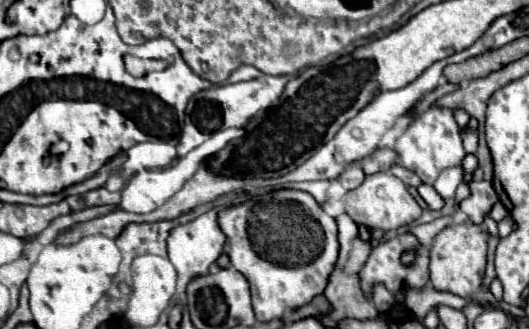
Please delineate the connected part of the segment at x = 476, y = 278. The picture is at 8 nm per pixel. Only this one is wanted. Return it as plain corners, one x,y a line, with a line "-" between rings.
460,223
442,229
434,237
434,245
430,249
430,281
438,291
450,291
458,297
470,299
482,285
486,271
486,251
488,251
488,235
480,225

